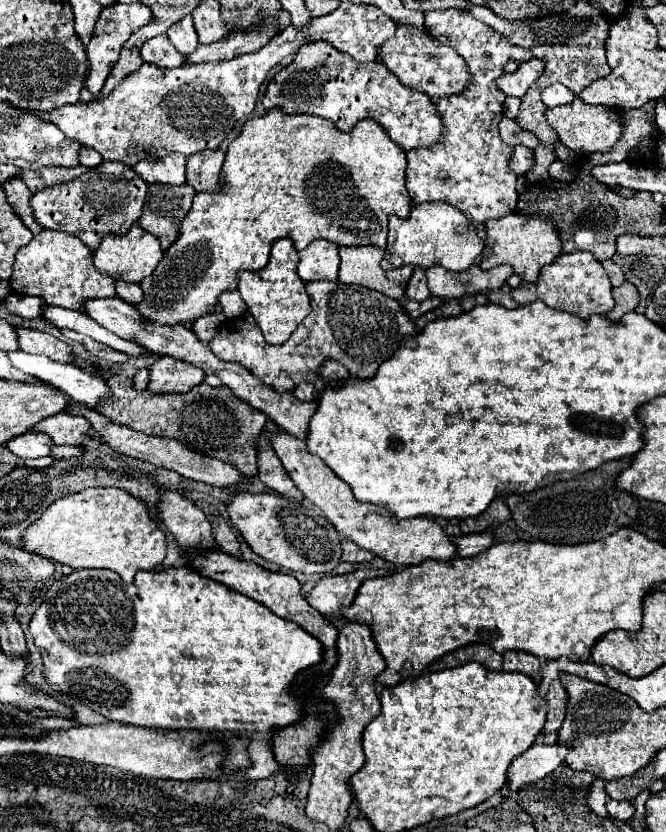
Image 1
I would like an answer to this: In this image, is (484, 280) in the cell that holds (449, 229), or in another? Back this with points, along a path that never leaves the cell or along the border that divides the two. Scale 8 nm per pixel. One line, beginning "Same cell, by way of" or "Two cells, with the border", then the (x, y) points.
Two cells, with the border (425, 270), (429, 267), (440, 265), (449, 271), (459, 272), (469, 269), (469, 267), (477, 263)

